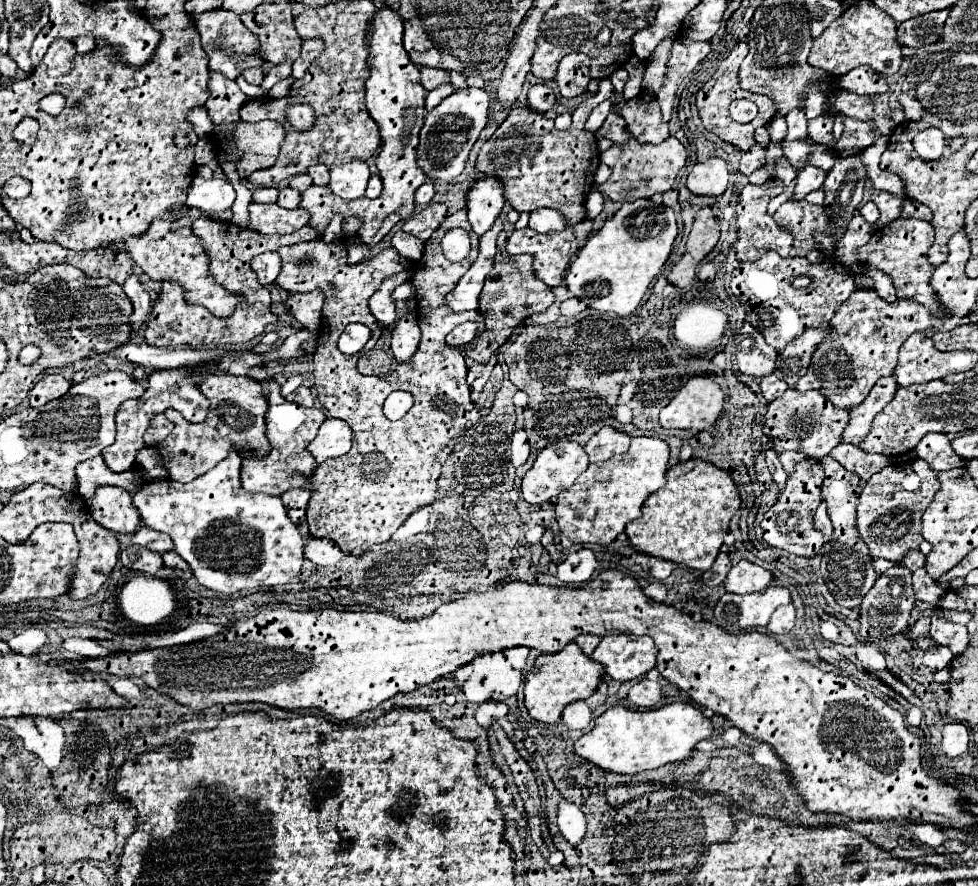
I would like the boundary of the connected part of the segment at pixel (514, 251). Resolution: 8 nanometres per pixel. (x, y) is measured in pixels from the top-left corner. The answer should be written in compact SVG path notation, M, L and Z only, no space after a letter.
M584 219L574 227L568 227L564 231L552 231L552 233L536 233L530 227L524 229L514 229L514 233L510 235L508 243L506 243L506 251L510 255L520 255L520 253L528 253L534 257L534 275L544 281L548 287L558 287L562 283L562 275L566 271L566 267L574 261L578 249L586 243L586 239L592 233L592 221Z

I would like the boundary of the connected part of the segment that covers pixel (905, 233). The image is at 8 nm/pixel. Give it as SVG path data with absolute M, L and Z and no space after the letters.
M898 217L886 227L876 229L870 241L856 251L856 257L858 263L864 263L888 275L898 291L898 299L914 299L932 309L940 309L940 305L936 305L936 297L932 297L930 287L930 275L934 267L928 265L928 249L932 241L934 241L934 227L928 221Z

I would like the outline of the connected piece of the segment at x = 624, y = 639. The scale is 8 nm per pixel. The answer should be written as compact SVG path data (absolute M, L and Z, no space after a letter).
M606 635L592 653L608 677L616 681L642 679L656 667L656 645L650 637L638 635Z

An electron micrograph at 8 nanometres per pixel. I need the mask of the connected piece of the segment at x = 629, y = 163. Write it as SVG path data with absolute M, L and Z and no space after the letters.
M630 137L628 145L612 145L600 155L600 161L612 169L612 175L604 183L596 185L596 189L610 201L620 203L636 201L640 197L650 199L654 193L664 193L672 189L680 169L686 165L686 159L686 149L676 137L668 137L668 141L662 141L660 145L640 145L634 137Z

